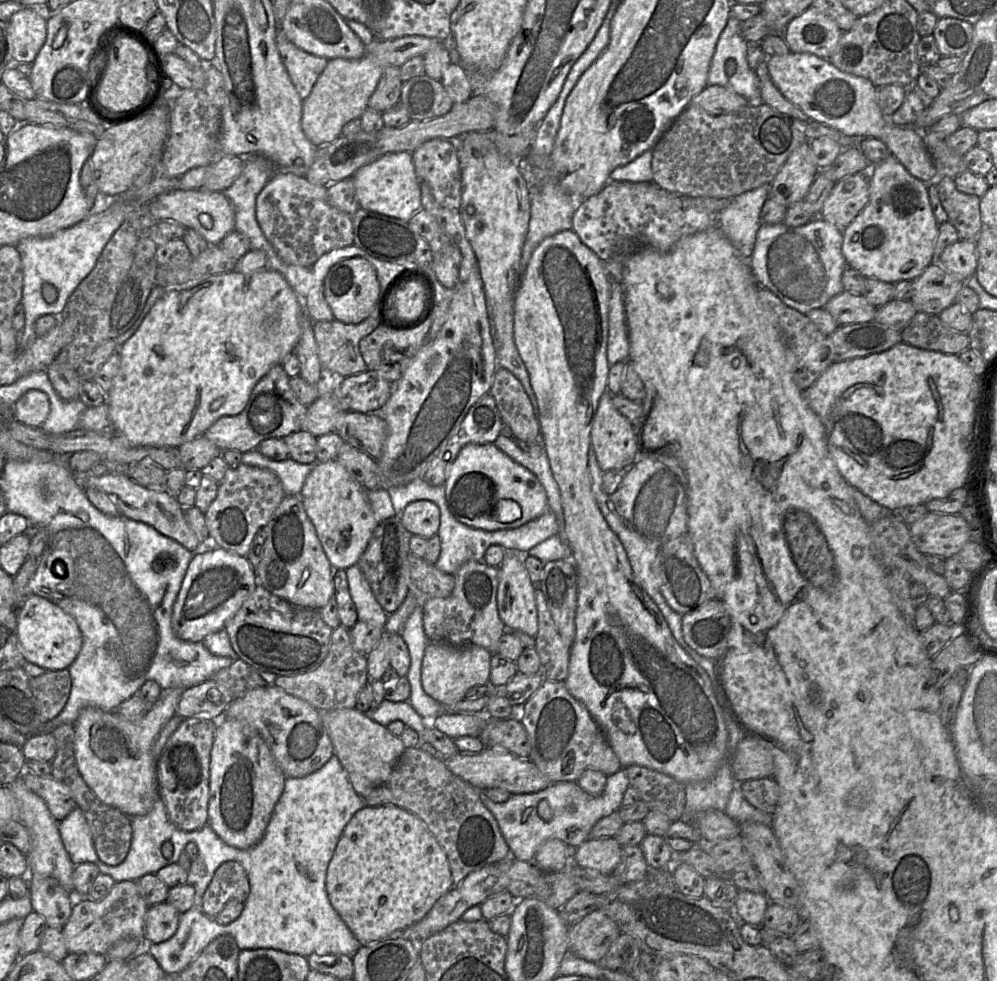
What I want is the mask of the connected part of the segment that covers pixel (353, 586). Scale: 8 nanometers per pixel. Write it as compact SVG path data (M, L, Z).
M359 566L345 569L351 598L357 610L358 621L384 628L388 615L376 600L369 583Z

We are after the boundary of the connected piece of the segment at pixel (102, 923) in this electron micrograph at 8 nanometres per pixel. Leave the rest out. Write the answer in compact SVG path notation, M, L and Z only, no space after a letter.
M137 881L116 882L110 893L100 901L74 896L72 914L62 928L69 953L95 953L106 955L119 940L135 938L145 946L145 915L149 905L140 894Z

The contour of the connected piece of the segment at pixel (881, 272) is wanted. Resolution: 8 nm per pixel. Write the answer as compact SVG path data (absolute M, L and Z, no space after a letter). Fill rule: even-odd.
M893 155L871 165L869 179L868 203L843 229L842 254L846 264L866 278L891 284L912 281L934 262L939 224L931 208L928 185L912 176Z

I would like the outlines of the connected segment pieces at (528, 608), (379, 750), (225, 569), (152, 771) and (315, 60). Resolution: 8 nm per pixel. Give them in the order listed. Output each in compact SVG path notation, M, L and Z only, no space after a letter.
M507 554L499 566L497 606L505 625L535 637L538 632L538 614L535 584L516 556Z
M356 708L322 711L321 717L332 740L334 753L347 771L354 790L360 797L366 798L389 779L396 762L406 749L405 745L386 726Z
M207 543L207 551L194 553L173 605L172 628L176 636L201 642L205 636L222 630L259 585L256 572L245 556Z
M180 688L162 689L151 710L138 722L130 722L116 711L107 712L96 707L86 707L80 712L73 724L77 767L87 786L103 803L118 809L128 817L144 816L153 809L156 800L160 799L153 744L162 728L176 715L182 692Z
M279 28L276 34L276 47L299 96L306 100L328 60L298 48Z

